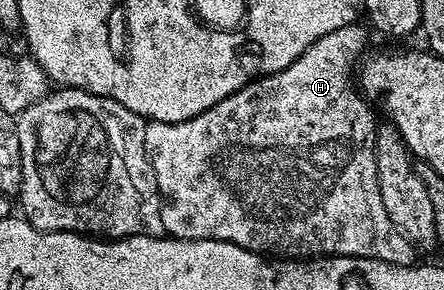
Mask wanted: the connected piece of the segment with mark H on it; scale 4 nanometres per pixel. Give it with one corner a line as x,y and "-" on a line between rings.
355,21
344,25
344,29
324,33
324,37
320,37
320,41
308,45
305,53
296,61
292,61
292,65
288,65
288,69
271,75
263,75
261,79
253,79
251,83
244,85
224,101
212,105
212,109
208,109
188,121
179,123
147,122
144,145
152,169
156,173
158,192
162,194
160,218
164,220
164,229
169,238
215,239
225,243
235,243
249,251
256,251
259,255
284,259
316,259
327,255
343,255
344,257
388,261
397,267
409,267
415,262
414,244
408,242
400,234
396,225
392,225
392,217
388,217
388,209
384,209
384,201
380,197
376,153
374,152
375,108
367,102
361,90
356,86
356,68
363,56
367,54
367,28
365,26
362,28
360,24
361,22

